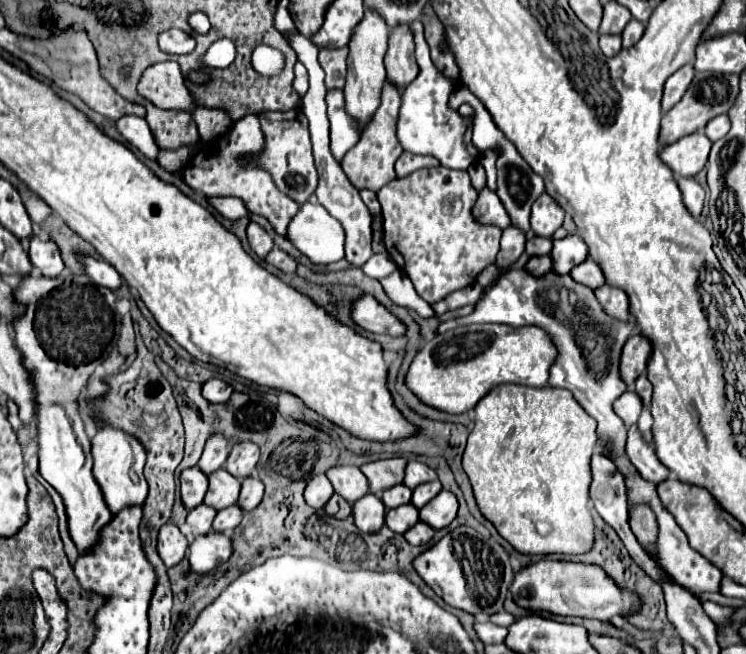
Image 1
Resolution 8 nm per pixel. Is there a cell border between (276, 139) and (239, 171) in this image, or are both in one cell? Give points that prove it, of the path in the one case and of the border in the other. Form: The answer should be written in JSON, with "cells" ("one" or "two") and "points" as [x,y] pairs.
{"cells":"two","points":[[257,115],[259,117],[259,122],[266,140],[266,151],[262,151],[261,155],[258,158]]}

